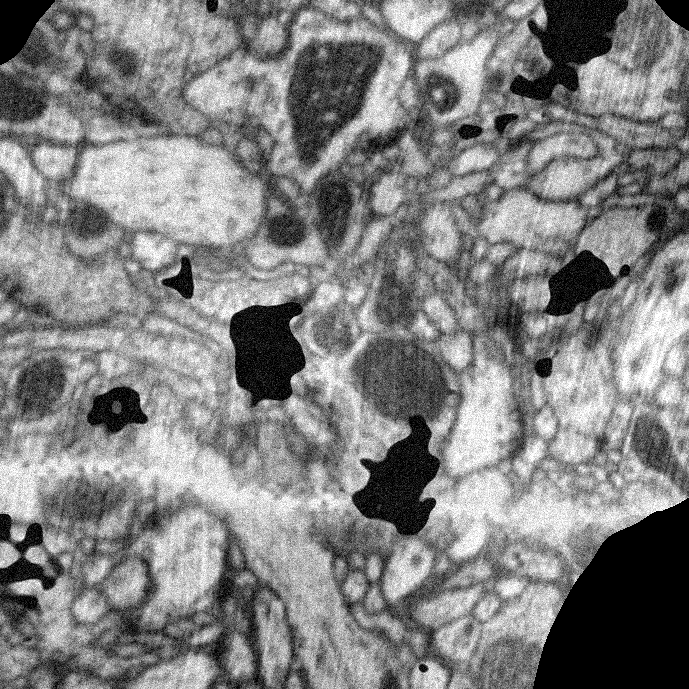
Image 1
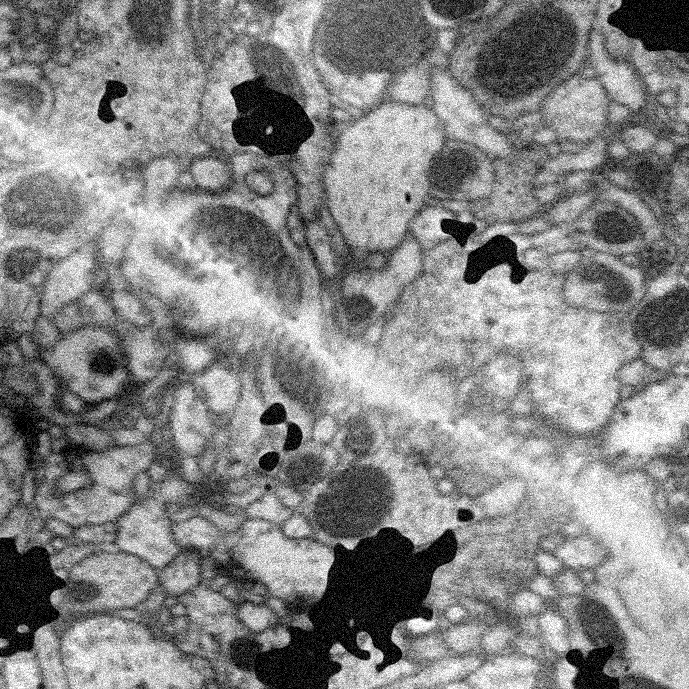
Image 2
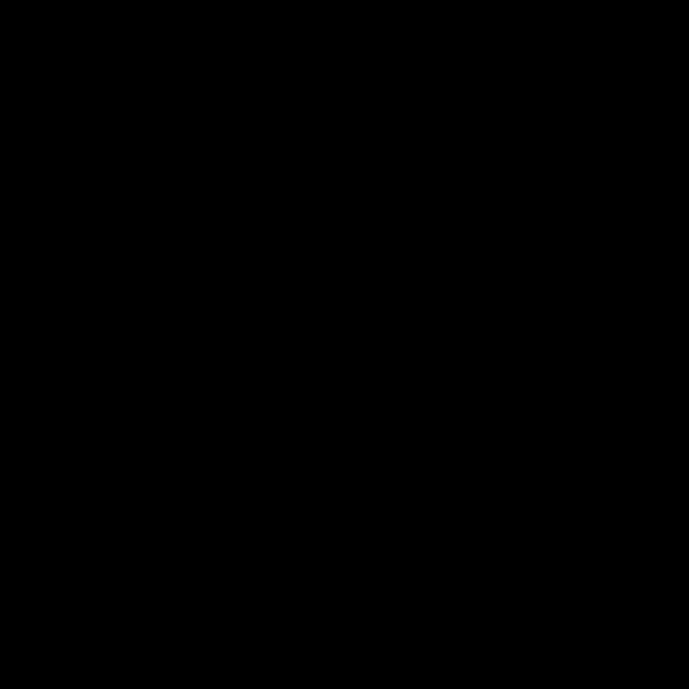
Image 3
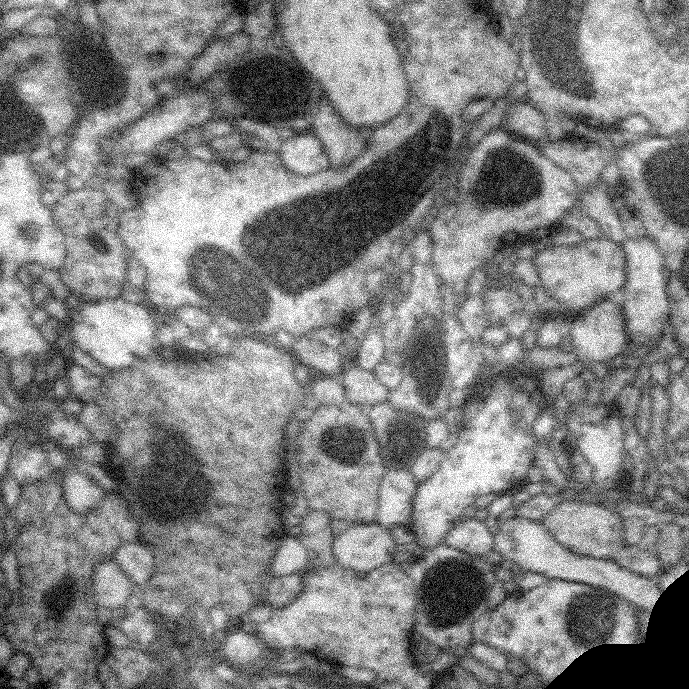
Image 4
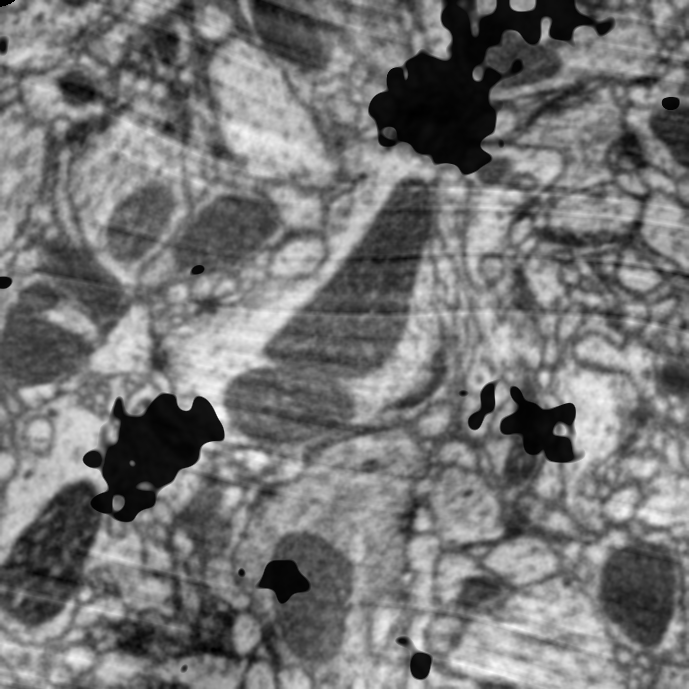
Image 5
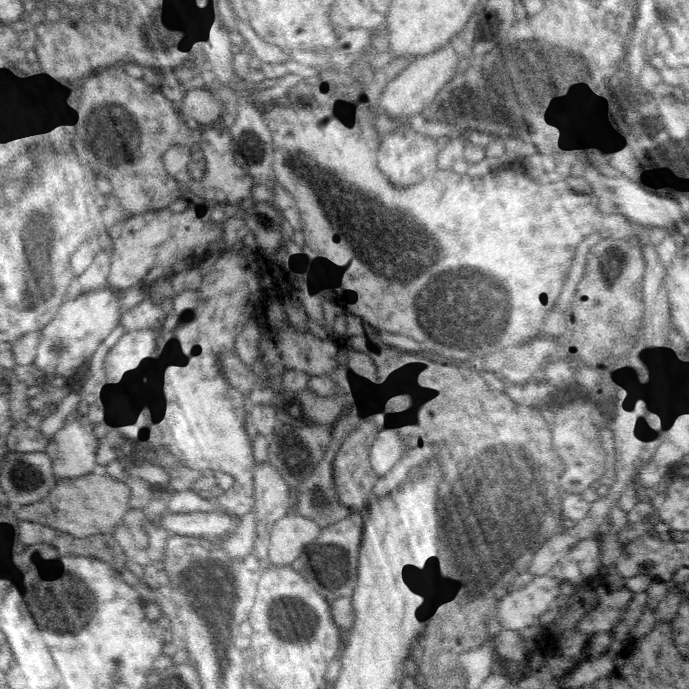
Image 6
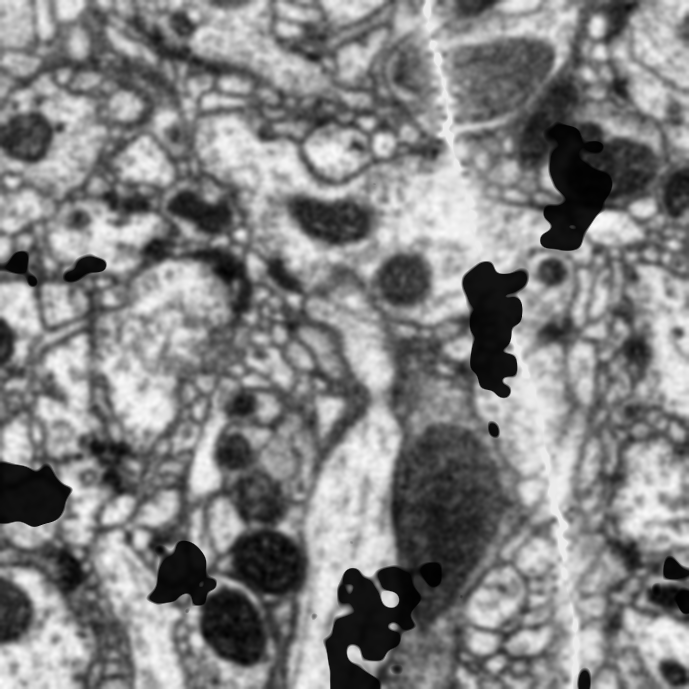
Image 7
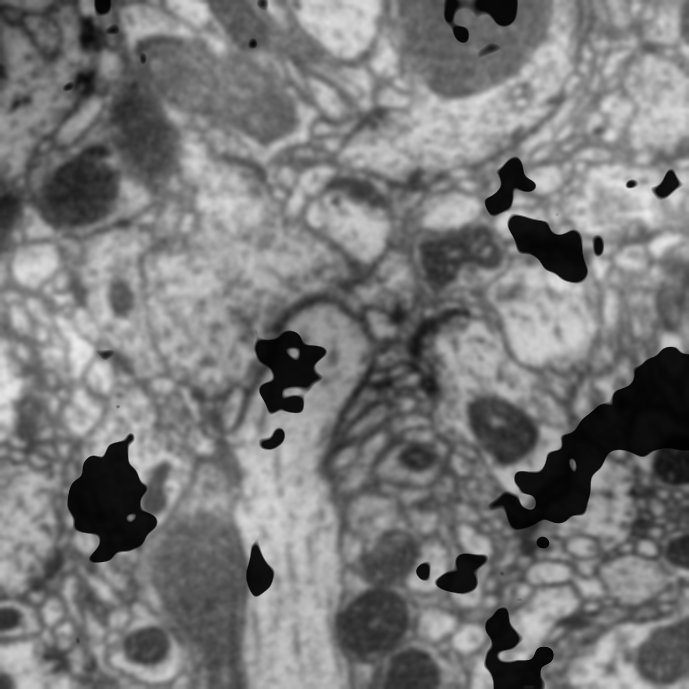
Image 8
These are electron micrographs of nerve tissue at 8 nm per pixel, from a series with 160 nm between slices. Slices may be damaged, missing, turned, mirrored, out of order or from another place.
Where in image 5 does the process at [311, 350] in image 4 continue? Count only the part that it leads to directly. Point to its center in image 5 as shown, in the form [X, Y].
[438, 420]

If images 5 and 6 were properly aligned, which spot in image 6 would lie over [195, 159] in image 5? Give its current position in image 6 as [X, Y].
[499, 32]

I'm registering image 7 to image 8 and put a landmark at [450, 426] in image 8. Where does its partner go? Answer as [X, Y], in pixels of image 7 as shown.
[221, 371]

